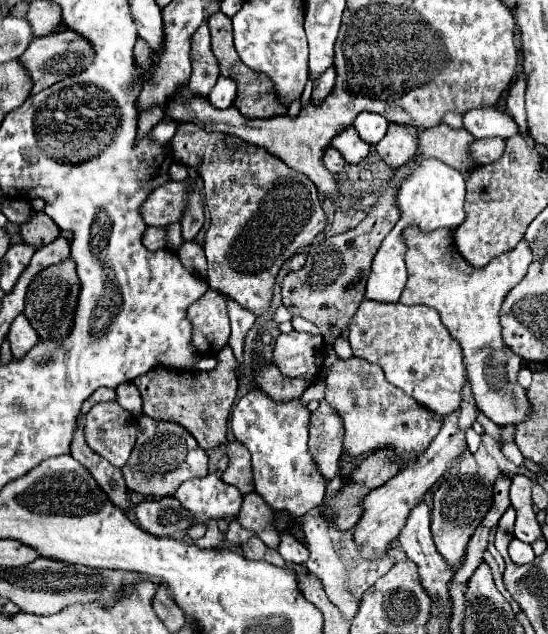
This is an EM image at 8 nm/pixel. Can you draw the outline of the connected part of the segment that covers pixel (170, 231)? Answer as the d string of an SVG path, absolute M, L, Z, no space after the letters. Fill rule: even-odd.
M180 223L166 225L166 227L164 227L164 231L166 231L166 235L168 235L168 249L176 253L176 251L180 249L180 245L184 243L184 239L182 239L182 233L180 233Z

